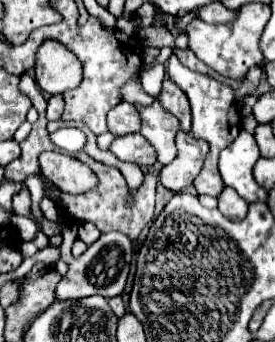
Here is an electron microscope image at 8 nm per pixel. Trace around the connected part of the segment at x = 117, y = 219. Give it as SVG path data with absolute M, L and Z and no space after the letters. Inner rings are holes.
M89 158L89 168L97 174L97 180L99 180L93 190L87 190L85 194L65 194L57 186L53 186L53 190L55 190L53 194L57 194L57 198L53 198L53 202L61 210L61 216L65 220L91 222L101 232L119 230L125 236L129 236L129 240L137 240L137 236L149 224L149 220L153 218L153 212L155 212L155 186L157 186L157 178L153 174L145 174L143 184L135 190L135 194L131 198L131 190L127 186L123 174L117 168L109 168L109 166L101 164L101 162L95 162L93 158Z

